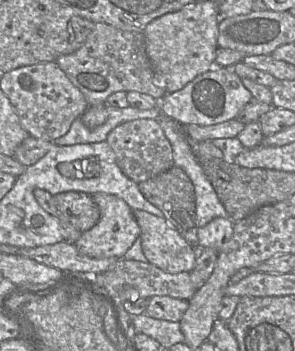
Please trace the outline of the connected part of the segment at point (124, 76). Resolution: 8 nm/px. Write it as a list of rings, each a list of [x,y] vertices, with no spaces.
[[[95,23],[94,30],[86,42],[75,52],[59,57],[55,62],[70,81],[83,93],[89,105],[107,103],[107,98],[119,91],[136,91],[161,100],[167,92],[154,83],[154,72],[146,50],[143,32],[125,31],[109,24]]]

